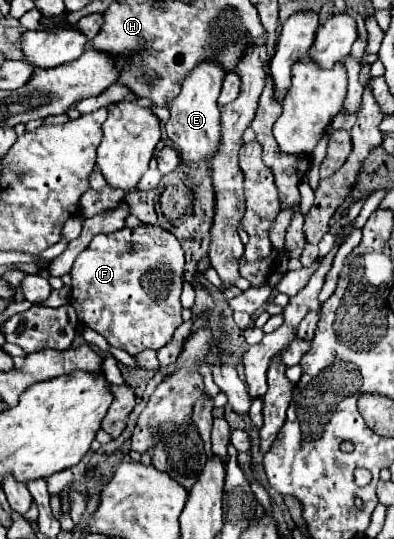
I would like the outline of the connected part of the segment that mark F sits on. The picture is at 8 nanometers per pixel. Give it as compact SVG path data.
M150 224L138 228L122 228L114 234L98 234L92 244L82 252L72 266L72 294L70 304L74 306L82 326L102 334L110 346L126 350L136 356L142 350L162 348L182 324L182 276L184 276L184 250L180 242L166 230Z

